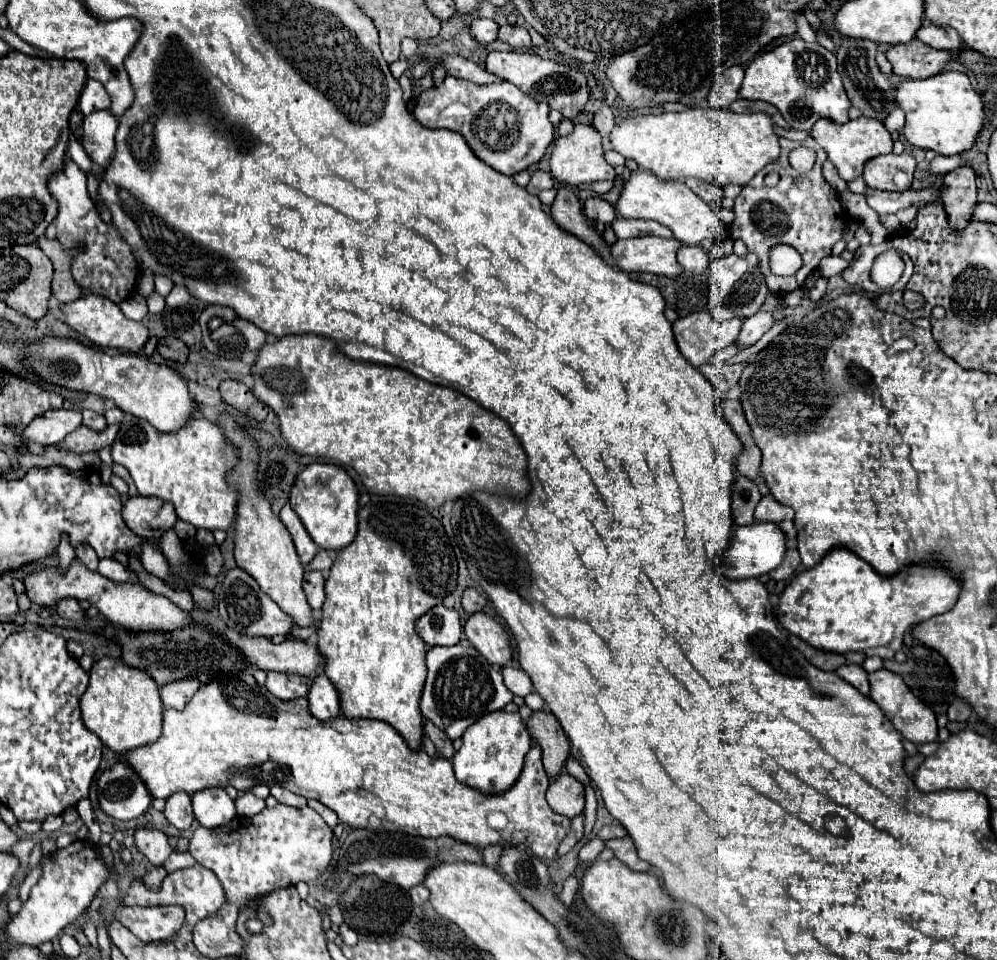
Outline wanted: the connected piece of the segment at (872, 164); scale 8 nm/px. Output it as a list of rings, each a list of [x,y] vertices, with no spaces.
[[[889,153],[871,159],[865,165],[863,179],[867,187],[881,189],[881,191],[907,191],[913,183],[915,159],[909,153]]]

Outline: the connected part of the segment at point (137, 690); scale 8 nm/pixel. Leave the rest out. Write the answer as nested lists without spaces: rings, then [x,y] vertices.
[[[101,657],[93,663],[89,671],[89,687],[81,697],[81,713],[85,725],[115,753],[153,743],[161,735],[163,703],[159,685],[147,671],[129,667],[121,659]]]

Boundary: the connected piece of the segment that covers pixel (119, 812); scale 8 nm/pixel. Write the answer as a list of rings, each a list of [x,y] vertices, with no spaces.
[[[123,761],[99,775],[97,799],[99,809],[117,821],[135,819],[151,805],[151,795],[141,777]]]

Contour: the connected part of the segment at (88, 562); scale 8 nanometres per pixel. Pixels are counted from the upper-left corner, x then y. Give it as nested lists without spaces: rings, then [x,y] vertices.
[[[81,545],[81,547],[77,547],[77,549],[75,549],[75,553],[77,553],[77,559],[79,559],[87,569],[97,571],[99,557],[97,557],[97,553],[95,553],[89,545]]]

